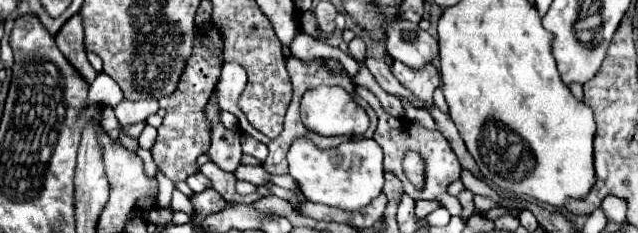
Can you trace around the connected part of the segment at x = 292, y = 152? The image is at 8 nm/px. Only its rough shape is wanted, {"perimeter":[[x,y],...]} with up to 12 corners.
{"perimeter":[[375,140],[321,150],[291,142],[289,174],[309,202],[365,208],[383,190]]}

